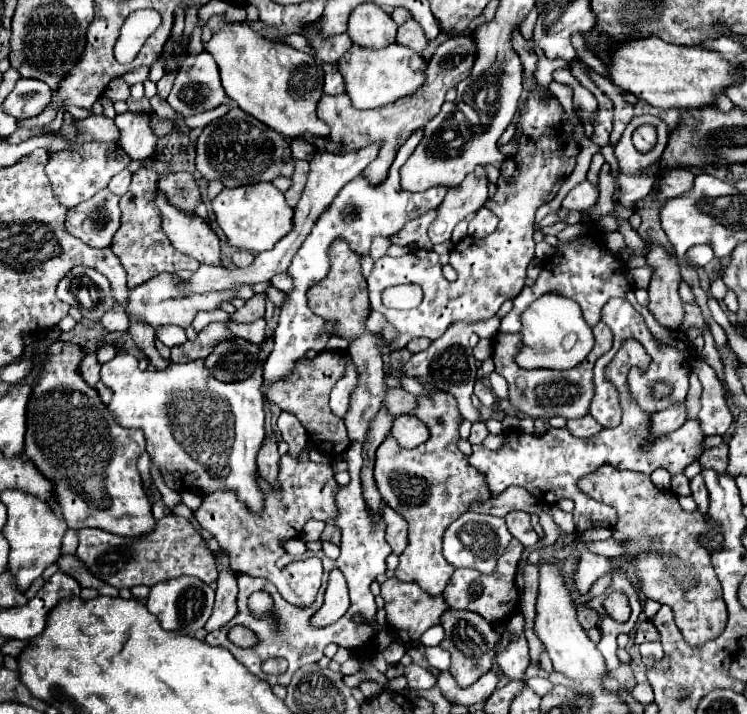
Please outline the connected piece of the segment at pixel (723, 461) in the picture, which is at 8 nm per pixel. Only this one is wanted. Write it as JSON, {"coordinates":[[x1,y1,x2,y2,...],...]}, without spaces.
{"coordinates":[[721,443,719,447,705,449,699,457,699,463,703,469,713,469,715,473,723,473,727,469,727,443]]}

